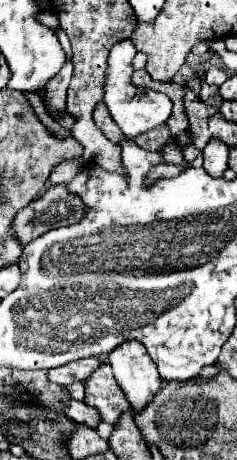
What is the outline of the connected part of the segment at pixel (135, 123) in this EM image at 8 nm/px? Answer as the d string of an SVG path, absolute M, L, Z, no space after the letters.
M123 40L123 42L117 42L113 48L111 48L111 54L107 58L107 74L105 74L105 84L103 84L103 90L105 90L105 96L103 96L103 102L107 104L113 120L119 124L125 138L131 136L139 136L163 122L167 122L167 118L171 116L171 100L161 94L161 92L155 92L151 88L141 88L141 86L135 86L131 82L131 74L133 74L133 56L135 56L135 46L129 42L129 40Z

